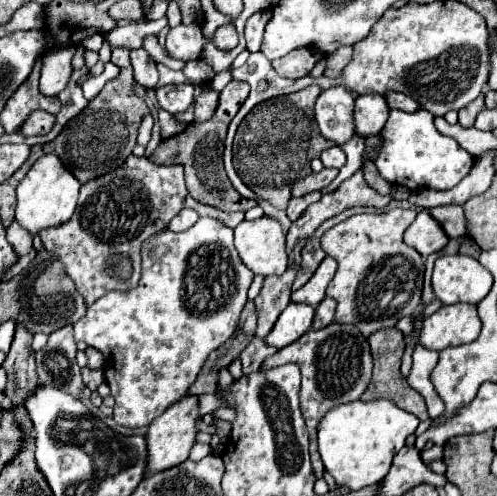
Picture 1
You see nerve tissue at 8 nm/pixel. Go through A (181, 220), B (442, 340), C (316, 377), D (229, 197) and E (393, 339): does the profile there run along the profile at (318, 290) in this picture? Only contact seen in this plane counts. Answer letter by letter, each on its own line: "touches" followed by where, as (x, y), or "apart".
A: apart
B: apart
C: apart
D: apart
E: apart

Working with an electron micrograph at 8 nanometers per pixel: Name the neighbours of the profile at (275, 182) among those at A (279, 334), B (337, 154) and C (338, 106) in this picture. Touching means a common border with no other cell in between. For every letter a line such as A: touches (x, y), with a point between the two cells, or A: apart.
A: apart
B: touches (326, 148)
C: touches (317, 124)

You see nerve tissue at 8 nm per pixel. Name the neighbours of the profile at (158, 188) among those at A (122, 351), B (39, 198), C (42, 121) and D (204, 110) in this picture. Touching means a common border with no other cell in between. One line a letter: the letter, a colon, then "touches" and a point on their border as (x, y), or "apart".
A: touches (139, 272)
B: touches (69, 218)
C: apart
D: apart

